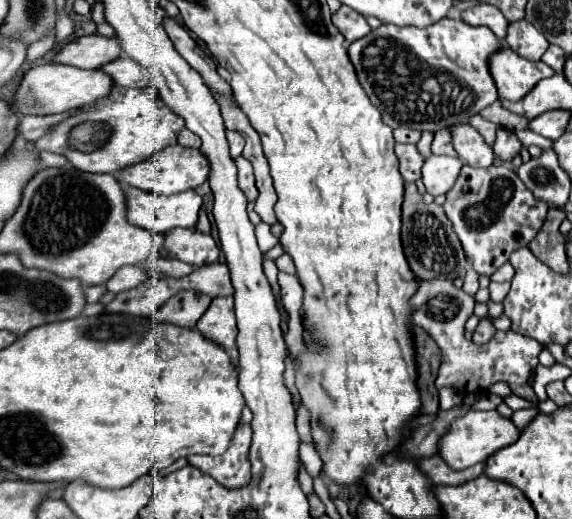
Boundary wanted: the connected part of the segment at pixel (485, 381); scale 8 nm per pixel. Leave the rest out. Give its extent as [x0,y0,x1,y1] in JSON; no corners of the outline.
[410,280,540,402]

